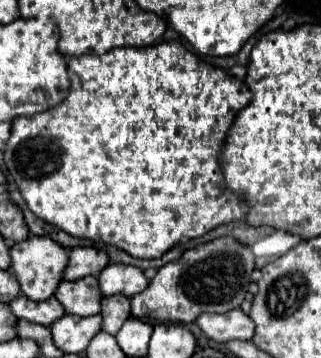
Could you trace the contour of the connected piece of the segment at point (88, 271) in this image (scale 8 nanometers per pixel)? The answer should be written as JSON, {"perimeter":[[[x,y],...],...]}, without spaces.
{"perimeter":[[[76,247],[70,251],[70,263],[64,271],[64,279],[82,279],[86,275],[98,275],[108,265],[108,253],[96,247]]]}

